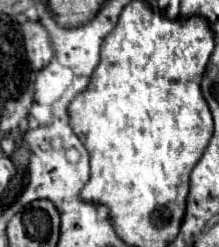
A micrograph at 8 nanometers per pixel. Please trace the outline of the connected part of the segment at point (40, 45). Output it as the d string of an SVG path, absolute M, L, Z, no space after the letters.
M27 21L23 25L23 39L25 39L25 51L29 55L31 67L35 71L43 69L53 59L53 55L55 55L47 29L41 23Z

